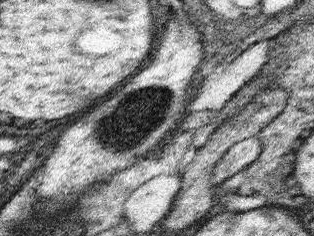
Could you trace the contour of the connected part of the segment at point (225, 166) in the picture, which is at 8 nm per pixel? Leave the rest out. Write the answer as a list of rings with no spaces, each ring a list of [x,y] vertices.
[[[252,136],[233,145],[213,170],[212,185],[219,188],[226,179],[248,168],[262,152],[260,137]]]

